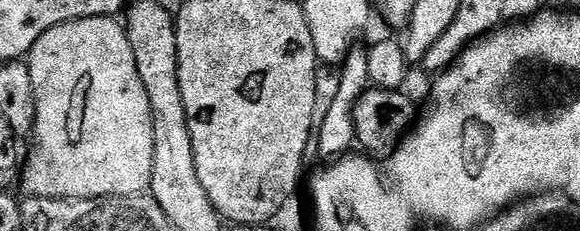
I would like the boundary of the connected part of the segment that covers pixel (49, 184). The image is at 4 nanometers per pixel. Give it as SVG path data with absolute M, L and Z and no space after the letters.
M98 17L97 19L77 19L69 23L61 23L37 43L26 63L31 68L33 75L33 95L37 115L35 116L35 127L33 138L35 142L31 145L31 154L26 154L21 165L21 185L23 181L24 194L27 197L48 197L49 199L93 199L94 197L134 197L143 195L150 190L151 172L153 171L153 115L149 111L149 99L145 95L145 87L141 83L141 75L137 75L137 59L133 59L133 47L129 47L126 28L114 17Z

